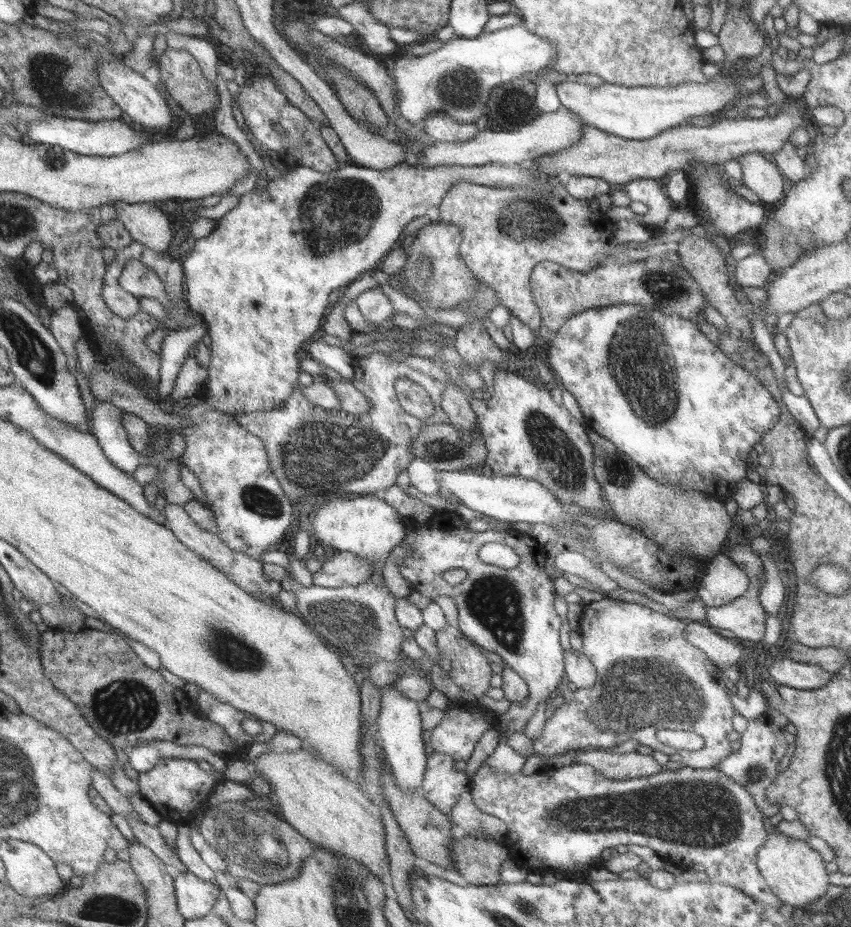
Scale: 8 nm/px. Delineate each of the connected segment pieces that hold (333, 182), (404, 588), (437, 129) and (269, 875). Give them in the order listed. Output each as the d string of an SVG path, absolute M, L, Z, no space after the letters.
M403 162L397 164L394 168L388 170L374 170L371 167L363 167L351 163L341 164L336 170L330 172L318 172L307 166L298 166L289 169L288 173L278 180L270 180L266 188L262 191L252 190L248 195L241 197L239 205L227 212L220 220L218 226L212 231L210 236L203 239L192 240L190 251L187 253L186 261L183 263L185 300L193 312L197 312L203 317L206 330L206 340L211 350L210 364L208 369L208 380L202 385L204 395L201 401L212 404L216 411L224 412L224 415L234 418L238 413L254 413L257 411L270 411L276 407L283 406L294 393L296 384L298 384L298 358L296 352L302 348L302 344L318 332L322 324L322 316L326 312L324 302L328 304L328 296L332 290L340 288L354 282L364 274L366 270L374 271L376 265L394 248L398 240L402 240L402 230L408 222L412 222L418 216L425 216L424 210L430 206L437 206L440 200L448 194L452 186L458 184L458 181L468 181L478 183L480 186L510 188L511 186L523 186L528 191L540 197L548 197L547 179L541 178L536 171L531 171L527 165L516 165L515 167L505 167L502 165L486 165L480 167L469 166L411 166Z
M404 540L395 548L383 568L385 585L396 597L408 597L413 592L413 584L410 584L410 581L406 580L399 571L400 564L408 558L408 550L411 550L411 545Z
M436 111L421 125L434 142L464 142L473 139L479 130L472 123L456 122L453 116Z
M240 800L237 802L232 802L230 804L220 804L218 808L208 808L206 807L205 811L207 812L207 818L204 822L204 824L201 826L202 830L205 832L205 837L210 841L211 845L215 847L215 849L219 852L221 852L225 857L227 864L227 871L221 871L217 870L215 871L215 878L216 878L216 872L222 872L222 874L226 874L227 872L232 876L232 879L248 879L250 881L257 882L259 885L276 885L280 884L280 882L284 881L290 881L294 878L299 877L300 870L303 869L303 863L307 861L309 857L312 857L313 853L315 852L315 846L308 840L307 838L304 838L303 834L300 834L299 831L295 829L289 822L282 822L280 820L280 816L277 815L272 810L265 810L265 809L256 809L256 810L248 810L246 806L244 806L244 800Z

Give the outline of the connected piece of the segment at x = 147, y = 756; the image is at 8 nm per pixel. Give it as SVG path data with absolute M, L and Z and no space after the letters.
M149 741L149 745L135 745L128 750L130 766L139 773L152 770L163 758L182 758L184 760L206 760L216 771L223 772L226 760L201 746L182 746L166 741Z

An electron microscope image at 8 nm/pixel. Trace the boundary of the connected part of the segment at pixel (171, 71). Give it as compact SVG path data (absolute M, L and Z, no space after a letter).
M168 47L162 52L162 56L157 59L157 62L159 80L162 81L166 92L172 96L172 100L177 102L180 108L191 115L214 112L219 105L217 86L215 86L214 82L204 78L202 69L196 59L188 52L184 52L184 50L172 50L172 48Z

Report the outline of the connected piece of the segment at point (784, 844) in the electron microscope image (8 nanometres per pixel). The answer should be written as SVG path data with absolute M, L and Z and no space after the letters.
M777 827L769 829L767 841L758 849L756 856L756 866L762 872L772 893L782 903L792 905L796 909L812 905L826 895L830 886L826 864L822 855L812 850L810 843L790 838L777 830Z

